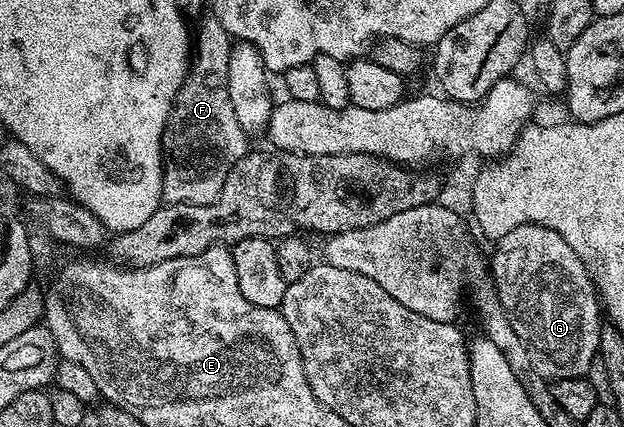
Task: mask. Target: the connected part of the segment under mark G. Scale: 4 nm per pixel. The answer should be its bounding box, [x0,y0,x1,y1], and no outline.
[493,224,604,382]

